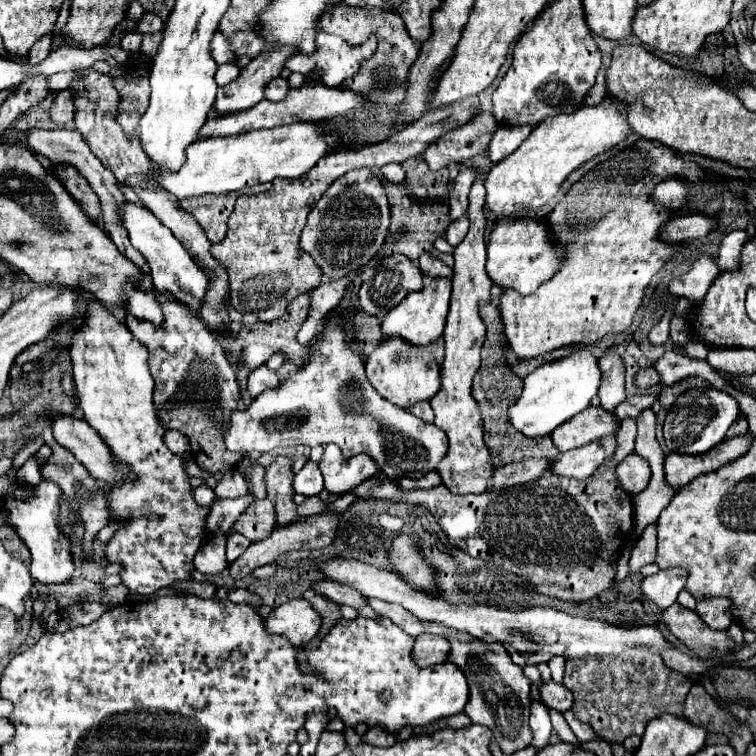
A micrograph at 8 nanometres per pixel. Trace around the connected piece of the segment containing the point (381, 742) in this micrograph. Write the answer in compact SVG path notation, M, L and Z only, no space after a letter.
M371 727L363 735L363 743L375 745L375 747L391 747L391 745L395 745L395 735L387 735L385 731L379 731L379 727Z

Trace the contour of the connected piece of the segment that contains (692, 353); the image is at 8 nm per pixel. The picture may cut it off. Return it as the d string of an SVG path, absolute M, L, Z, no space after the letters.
M689 341L685 345L685 351L687 351L687 357L689 359L707 359L709 347L703 345L703 343L697 343L697 341Z

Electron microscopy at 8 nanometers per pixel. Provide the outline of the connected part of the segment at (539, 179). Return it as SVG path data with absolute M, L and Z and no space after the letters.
M605 97L595 107L579 107L573 113L561 113L541 121L531 135L503 161L495 163L487 175L487 205L499 215L517 215L547 203L561 187L561 183L583 163L617 147L631 135L627 123L627 103Z

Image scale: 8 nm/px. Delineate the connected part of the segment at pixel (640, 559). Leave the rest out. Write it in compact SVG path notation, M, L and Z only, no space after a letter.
M653 523L653 525L645 527L643 535L639 537L639 541L633 547L633 553L629 559L631 573L639 571L647 563L655 563L655 557L657 557L657 529Z

